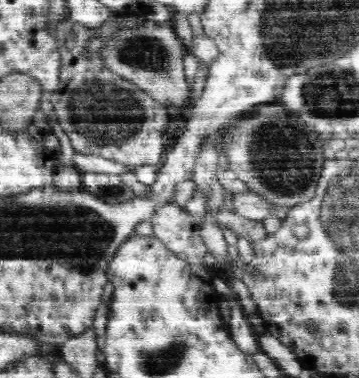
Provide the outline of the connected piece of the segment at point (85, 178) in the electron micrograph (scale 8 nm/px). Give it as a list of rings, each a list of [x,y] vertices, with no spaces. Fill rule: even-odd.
[[[83,172],[81,175],[83,189],[111,206],[133,200],[133,190],[120,175],[97,172]]]

